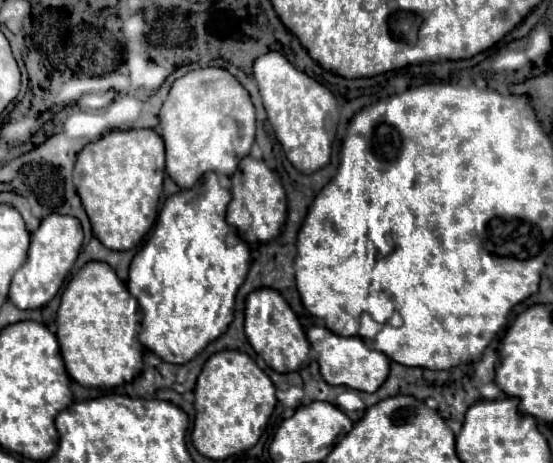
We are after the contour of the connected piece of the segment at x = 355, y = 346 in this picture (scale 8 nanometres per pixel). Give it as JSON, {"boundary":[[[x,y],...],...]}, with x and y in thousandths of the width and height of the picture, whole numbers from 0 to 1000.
{"boundary":[[[566,702],[555,711],[555,732],[573,762],[580,810],[595,832],[624,832],[642,844],[675,849],[703,810],[703,775],[689,758],[667,754],[653,728],[617,728],[580,702]]]}

